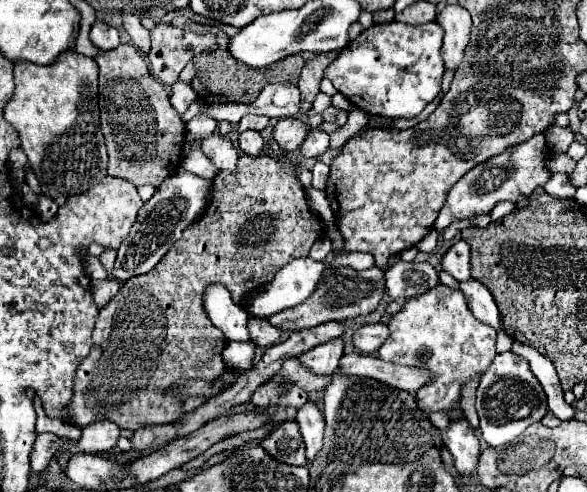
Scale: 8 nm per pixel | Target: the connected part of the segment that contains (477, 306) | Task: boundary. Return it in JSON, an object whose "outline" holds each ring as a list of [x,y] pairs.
{"outline":[[[467,279],[467,281],[461,281],[459,283],[459,291],[465,295],[471,313],[479,321],[495,327],[497,331],[503,329],[501,317],[499,317],[499,309],[497,309],[497,305],[493,301],[493,295],[485,289],[483,283],[479,283],[475,279]]]}

